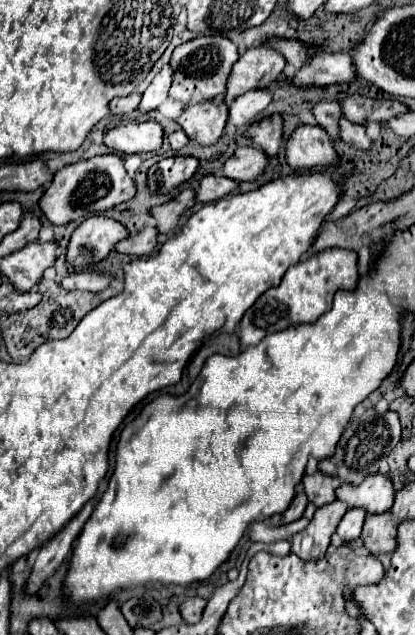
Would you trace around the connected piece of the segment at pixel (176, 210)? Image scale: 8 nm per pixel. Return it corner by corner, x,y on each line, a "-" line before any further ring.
183,189
169,203
153,207
151,215
157,219
157,231
163,233
163,235
173,233
179,227
179,221
185,215
185,211
189,211
193,205
195,205
195,191

